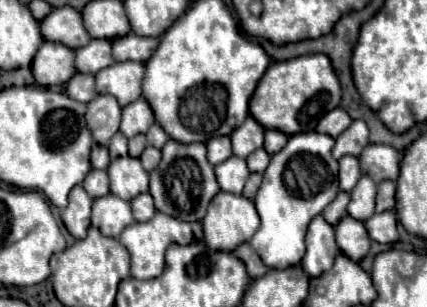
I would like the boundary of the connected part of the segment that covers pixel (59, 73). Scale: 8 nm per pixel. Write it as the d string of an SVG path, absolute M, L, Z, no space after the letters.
M43 42L33 58L31 70L41 86L65 84L77 70L73 66L75 52L57 42Z

